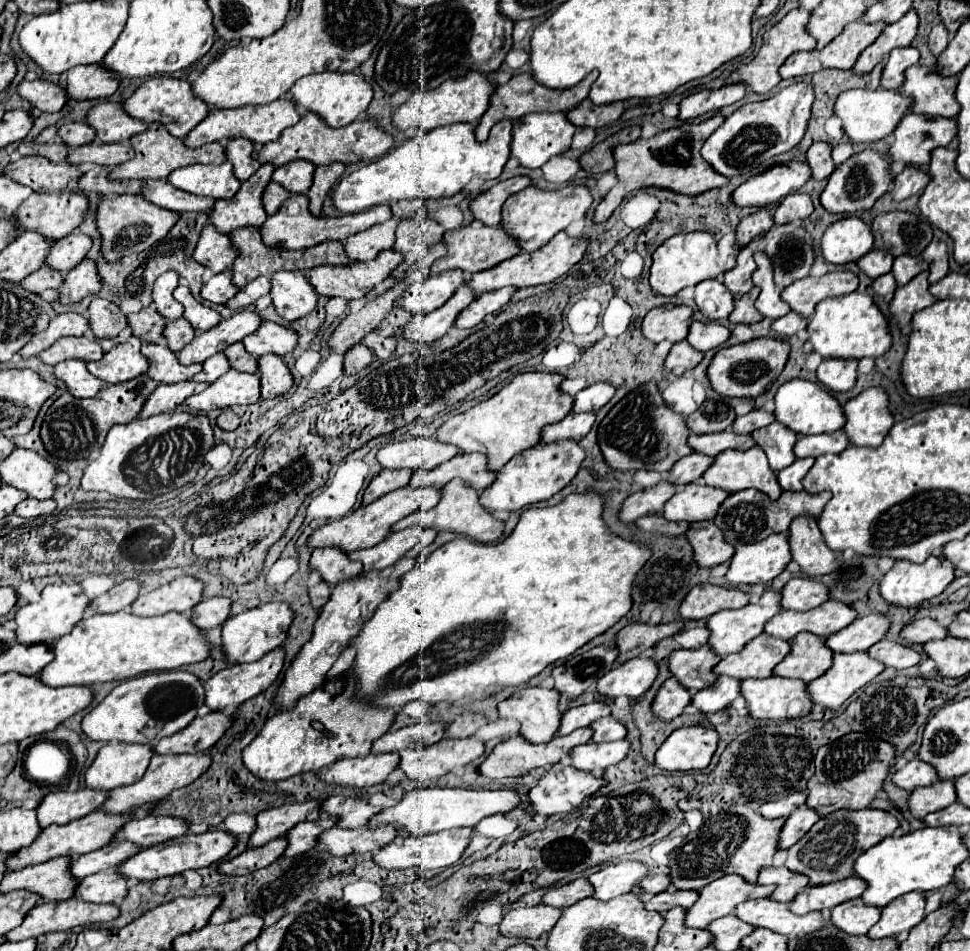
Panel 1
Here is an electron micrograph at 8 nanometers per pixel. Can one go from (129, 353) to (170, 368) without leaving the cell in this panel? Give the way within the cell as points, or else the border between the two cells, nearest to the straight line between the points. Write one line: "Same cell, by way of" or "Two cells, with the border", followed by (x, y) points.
Two cells, with the border (143, 342), (142, 346), (140, 347), (140, 353), (143, 354), (143, 356), (148, 360), (148, 370), (146, 371), (146, 373)

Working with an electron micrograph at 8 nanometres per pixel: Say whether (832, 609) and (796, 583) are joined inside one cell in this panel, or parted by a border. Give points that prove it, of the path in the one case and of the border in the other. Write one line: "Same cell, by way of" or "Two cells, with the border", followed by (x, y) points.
Two cells, with the border (782, 609), (794, 611), (812, 610), (813, 608), (817, 608), (817, 606), (822, 606), (825, 602), (827, 602), (827, 600), (830, 599)

